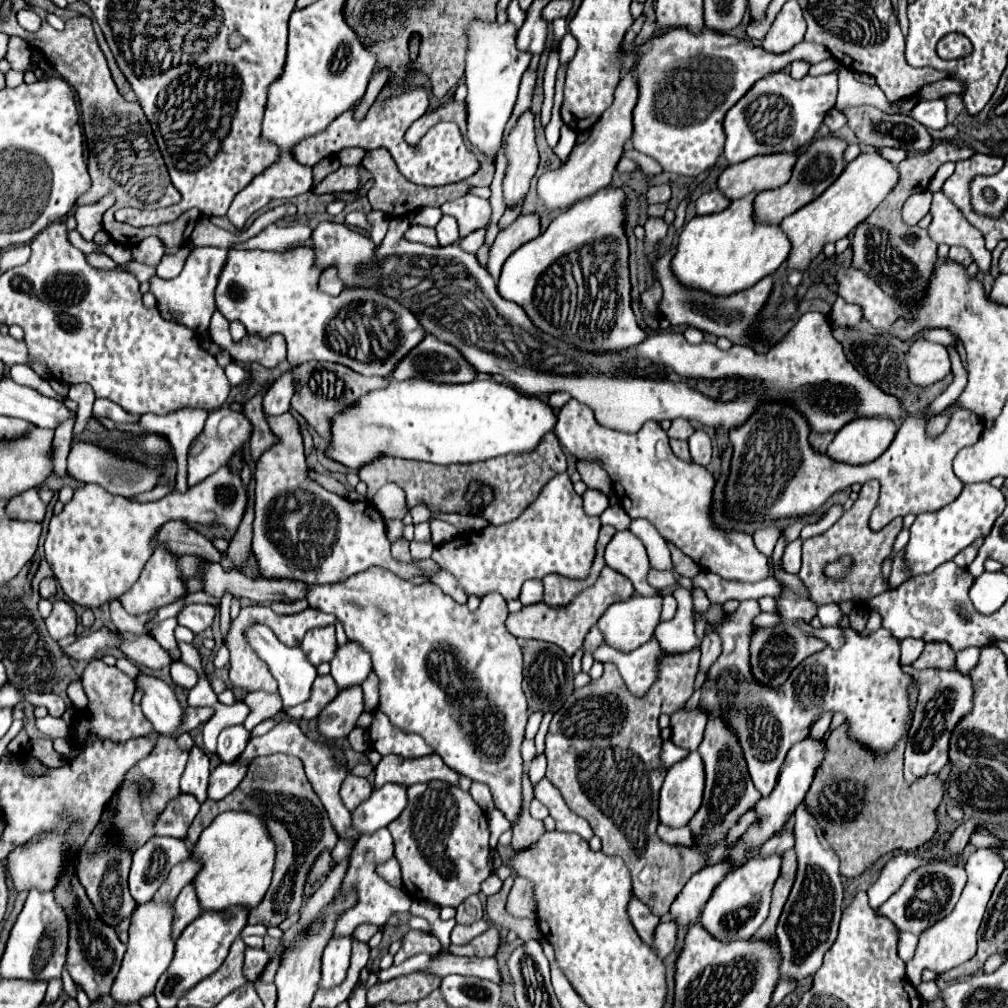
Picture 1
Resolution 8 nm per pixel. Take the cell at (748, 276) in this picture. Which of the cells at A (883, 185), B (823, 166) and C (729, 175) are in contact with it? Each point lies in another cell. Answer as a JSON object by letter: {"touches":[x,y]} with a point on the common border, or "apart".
{"A":{"touches":[788,239]},"B":{"touches":[756,218]},"C":{"touches":[744,195]}}

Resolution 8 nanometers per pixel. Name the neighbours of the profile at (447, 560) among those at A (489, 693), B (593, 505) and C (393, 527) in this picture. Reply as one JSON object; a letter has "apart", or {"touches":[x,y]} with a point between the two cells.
{"A":{"touches":[496,593]},"B":{"touches":[585,511]},"C":"apart"}

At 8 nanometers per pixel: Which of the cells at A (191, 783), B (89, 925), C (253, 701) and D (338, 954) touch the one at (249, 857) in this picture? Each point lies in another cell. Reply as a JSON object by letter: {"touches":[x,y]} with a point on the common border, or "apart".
{"A":"apart","B":"apart","C":"apart","D":"apart"}

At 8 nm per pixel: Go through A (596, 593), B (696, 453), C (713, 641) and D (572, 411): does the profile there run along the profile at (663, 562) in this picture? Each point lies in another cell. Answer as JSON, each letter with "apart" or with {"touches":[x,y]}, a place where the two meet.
{"A":"apart","B":"apart","C":"apart","D":{"touches":[653,526]}}

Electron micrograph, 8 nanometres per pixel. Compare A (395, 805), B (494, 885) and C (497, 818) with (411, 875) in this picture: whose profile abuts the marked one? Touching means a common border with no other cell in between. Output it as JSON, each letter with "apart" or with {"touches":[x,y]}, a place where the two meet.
{"A":{"touches":[404,808]},"B":{"touches":[483,881]},"C":{"touches":[489,832]}}

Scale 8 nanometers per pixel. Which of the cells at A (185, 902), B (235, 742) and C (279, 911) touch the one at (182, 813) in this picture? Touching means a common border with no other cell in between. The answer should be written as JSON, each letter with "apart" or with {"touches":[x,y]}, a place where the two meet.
{"A":"apart","B":"apart","C":{"touches":[192,822]}}

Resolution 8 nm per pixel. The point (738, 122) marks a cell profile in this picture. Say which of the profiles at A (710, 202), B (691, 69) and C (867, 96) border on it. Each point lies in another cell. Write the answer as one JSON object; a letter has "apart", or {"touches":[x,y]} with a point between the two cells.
{"A":"apart","B":{"touches":[738,101]},"C":{"touches":[837,88]}}

